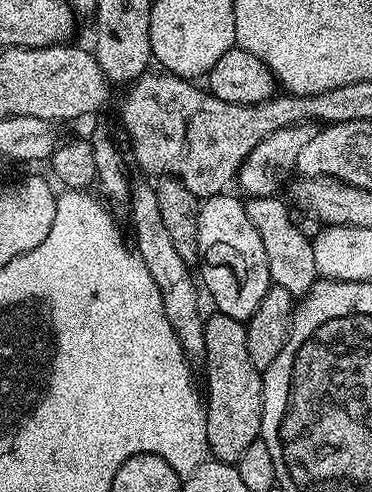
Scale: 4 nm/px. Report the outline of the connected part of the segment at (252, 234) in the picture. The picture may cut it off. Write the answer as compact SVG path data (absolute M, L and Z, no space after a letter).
M232 193L215 195L203 200L198 216L198 279L208 290L217 312L226 317L246 321L262 305L262 297L266 297L269 287L273 286L270 269L266 265L266 249L262 249L262 237L258 237L258 229L248 216L247 206L232 196Z

